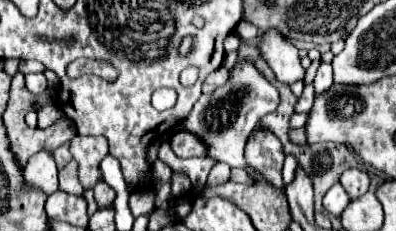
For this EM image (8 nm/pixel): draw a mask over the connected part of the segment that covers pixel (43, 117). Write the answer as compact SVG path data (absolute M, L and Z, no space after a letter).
M44 106L38 110L38 126L40 128L48 128L50 124L54 124L56 120L60 120L64 114L56 108L56 106Z

